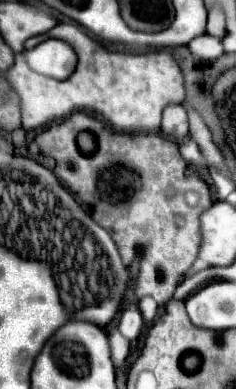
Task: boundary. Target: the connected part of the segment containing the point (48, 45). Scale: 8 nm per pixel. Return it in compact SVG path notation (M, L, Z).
M46 40L32 50L22 50L20 54L34 72L54 80L66 80L76 68L74 50L60 40Z

